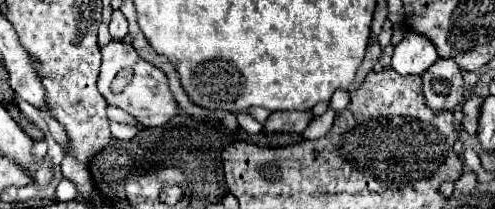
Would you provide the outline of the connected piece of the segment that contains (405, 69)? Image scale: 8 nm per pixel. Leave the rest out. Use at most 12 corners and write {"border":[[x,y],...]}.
{"border":[[414,33],[396,45],[392,67],[422,75],[438,59],[426,37]]}

